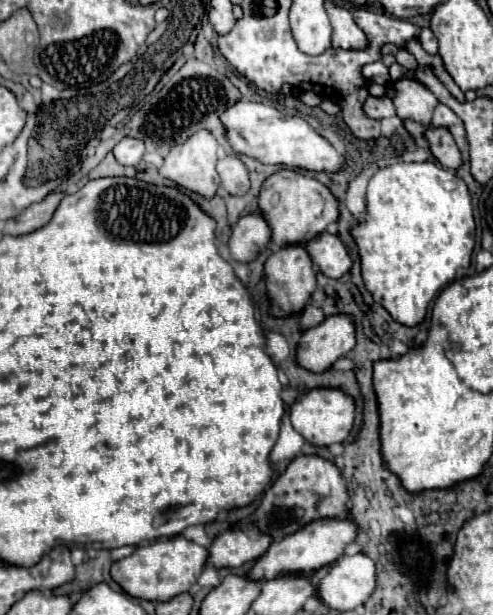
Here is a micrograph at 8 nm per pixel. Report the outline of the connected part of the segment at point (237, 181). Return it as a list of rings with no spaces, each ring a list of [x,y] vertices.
[[[235,155],[221,159],[217,163],[217,173],[219,173],[219,179],[221,179],[221,187],[229,195],[245,195],[249,191],[247,167]]]

